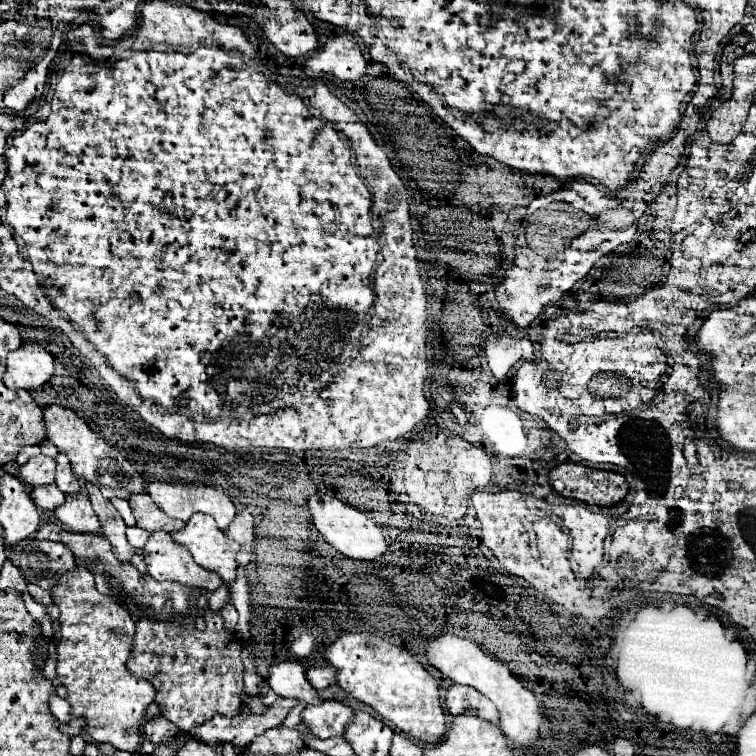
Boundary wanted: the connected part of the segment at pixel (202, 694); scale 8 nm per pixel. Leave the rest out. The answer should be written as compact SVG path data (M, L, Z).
M205 611L203 621L205 629L197 629L193 619L179 619L179 623L147 621L147 625L137 625L139 635L135 635L133 655L127 661L127 671L133 677L143 677L155 687L155 701L161 715L185 733L213 719L213 715L235 717L241 709L243 641L225 629L219 613Z

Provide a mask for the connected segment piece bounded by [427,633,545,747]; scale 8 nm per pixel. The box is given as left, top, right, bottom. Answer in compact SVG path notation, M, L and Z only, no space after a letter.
M455 633L453 635L439 635L433 641L429 641L427 659L429 659L429 665L439 669L451 681L475 687L487 699L491 699L495 703L499 715L501 715L499 727L503 729L503 733L507 735L509 741L519 743L521 747L531 747L531 745L539 743L539 739L541 739L539 727L541 727L541 723L545 719L543 707L537 701L535 693L529 691L527 687L523 687L519 677L515 677L501 661L487 655L473 641L469 641L465 637L457 637Z

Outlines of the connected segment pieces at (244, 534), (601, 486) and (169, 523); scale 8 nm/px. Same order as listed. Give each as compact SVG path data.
M241 511L235 515L235 519L231 521L229 529L225 531L227 537L235 539L241 549L237 553L237 563L239 565L247 565L251 559L251 551L253 551L253 541L255 541L255 531L251 529L251 513L249 511Z
M561 463L549 471L549 479L551 479L551 483L555 483L557 479L563 481L565 497L571 497L571 499L577 499L577 501L583 501L589 505L601 505L601 507L611 507L611 505L623 501L623 497L627 495L627 489L629 489L623 475L613 473L613 471L595 471L583 463Z
M143 493L143 495L131 495L129 505L133 509L133 515L137 519L137 527L145 529L147 533L157 533L157 531L165 531L165 533L175 533L181 531L185 527L183 521L171 519L167 517L155 503L153 499Z

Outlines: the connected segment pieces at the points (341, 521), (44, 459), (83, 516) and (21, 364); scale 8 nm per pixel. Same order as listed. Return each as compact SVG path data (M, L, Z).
M311 495L307 507L311 511L311 521L315 529L343 557L351 557L351 559L357 557L357 561L377 561L385 553L389 553L387 529L375 525L375 519L371 519L365 511L359 511L347 501L341 501L331 495Z
M47 455L31 457L19 469L19 475L29 485L47 485L47 483L53 483L53 477L55 477L55 459L51 459Z
M79 495L79 497L67 497L63 505L55 509L55 517L67 525L71 531L79 533L99 533L101 523L91 507L89 497Z
M23 343L21 349L9 353L5 385L9 389L35 391L53 377L55 361L49 351L35 343Z

